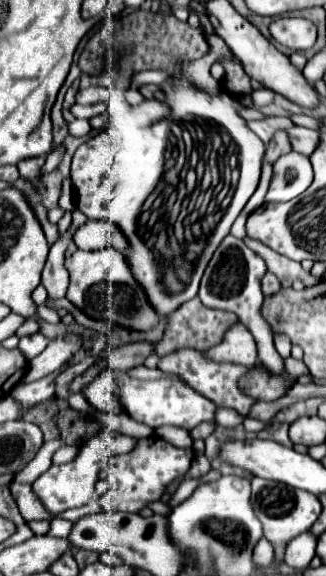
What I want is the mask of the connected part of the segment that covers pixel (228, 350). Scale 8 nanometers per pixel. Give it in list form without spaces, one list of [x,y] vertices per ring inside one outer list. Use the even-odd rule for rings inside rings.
[[[235,324],[231,332],[227,332],[223,344],[209,348],[207,356],[213,360],[231,360],[233,364],[247,364],[249,368],[257,362],[257,348],[251,332],[243,324]]]

